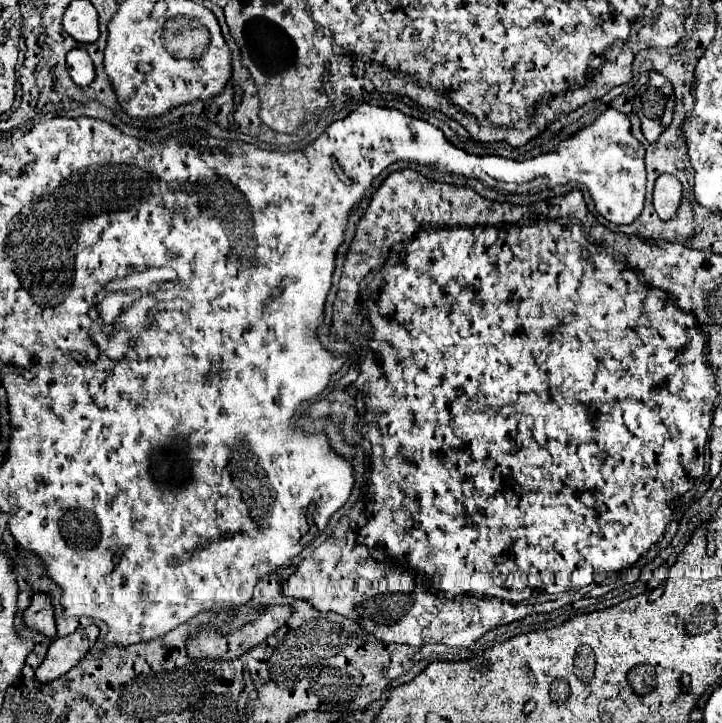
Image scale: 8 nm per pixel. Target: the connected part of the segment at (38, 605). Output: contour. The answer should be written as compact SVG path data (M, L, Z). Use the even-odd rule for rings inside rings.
M35 594L31 598L29 608L23 614L23 620L25 620L27 628L37 630L43 636L53 636L55 638L55 620L53 620L53 606L49 602L49 596Z

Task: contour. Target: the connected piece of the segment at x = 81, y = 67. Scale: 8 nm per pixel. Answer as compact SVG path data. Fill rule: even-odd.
M73 48L67 54L67 68L77 86L89 86L95 80L95 66L85 48Z

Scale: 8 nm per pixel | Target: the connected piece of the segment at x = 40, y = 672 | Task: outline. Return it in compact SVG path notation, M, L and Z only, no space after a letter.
M91 624L87 628L79 628L69 636L55 638L47 650L45 660L39 664L35 672L35 680L45 684L69 672L81 660L81 656L85 656L85 652L95 644L97 636L99 630L95 624Z

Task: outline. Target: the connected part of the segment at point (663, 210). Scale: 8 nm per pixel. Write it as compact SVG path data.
M661 174L657 178L657 186L653 190L653 206L661 220L671 220L675 212L679 210L683 198L683 186L681 182L671 174Z

